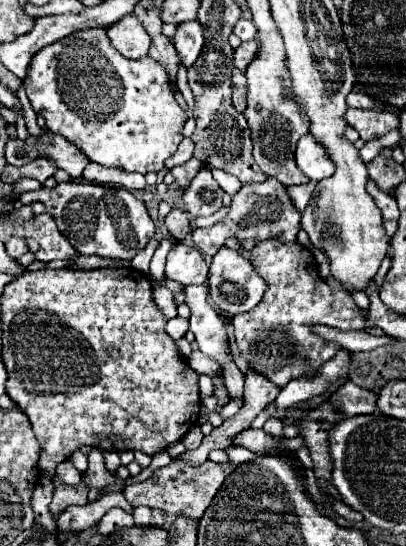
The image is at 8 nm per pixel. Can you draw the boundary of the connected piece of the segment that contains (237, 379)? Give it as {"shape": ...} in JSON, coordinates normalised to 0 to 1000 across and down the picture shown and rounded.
{"shape":[[[569,658],[552,667],[552,700],[569,727],[596,729],[601,718],[601,687]]]}

